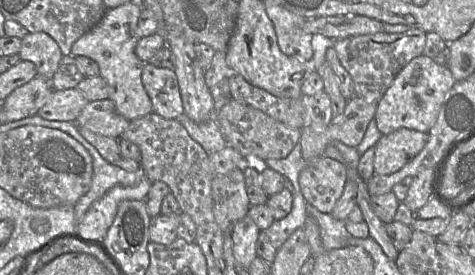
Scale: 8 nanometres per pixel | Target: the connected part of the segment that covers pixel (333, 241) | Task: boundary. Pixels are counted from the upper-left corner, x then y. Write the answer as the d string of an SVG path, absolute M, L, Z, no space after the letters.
M306 203L309 219L315 220L320 229L322 244L326 250L345 248L351 236L345 228L345 221L335 219L331 214L320 212Z

